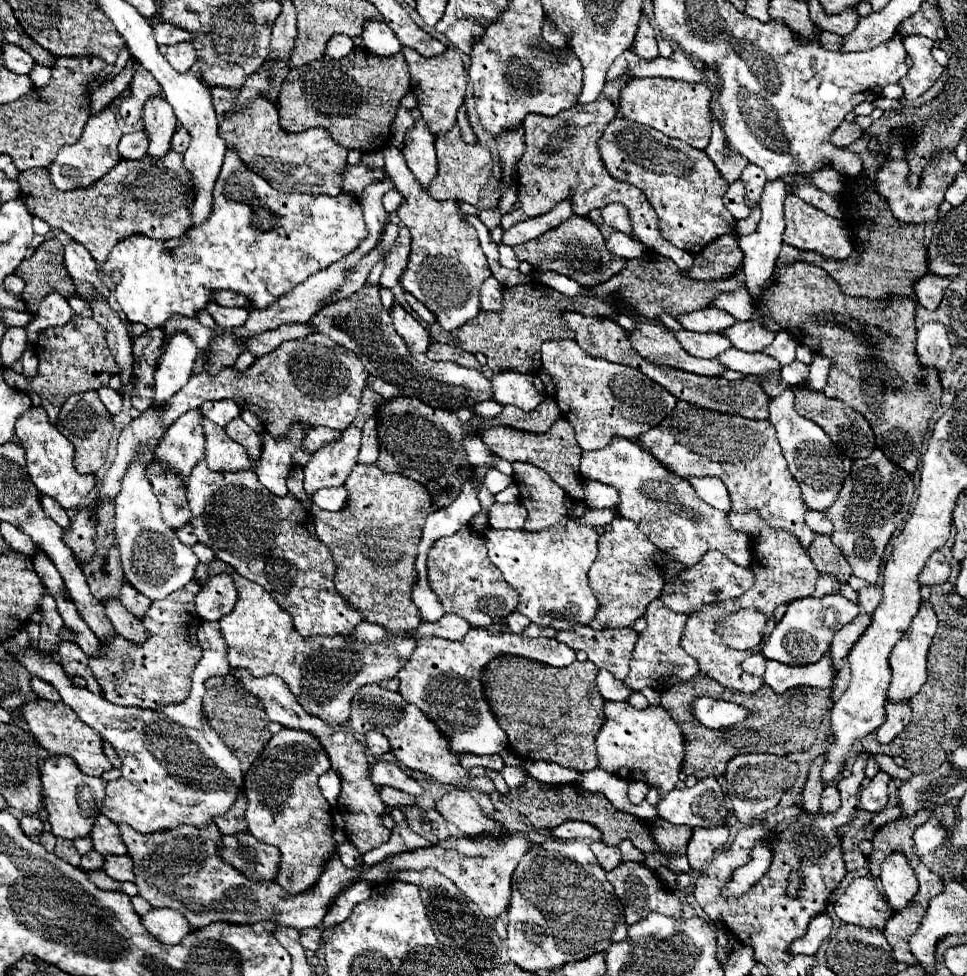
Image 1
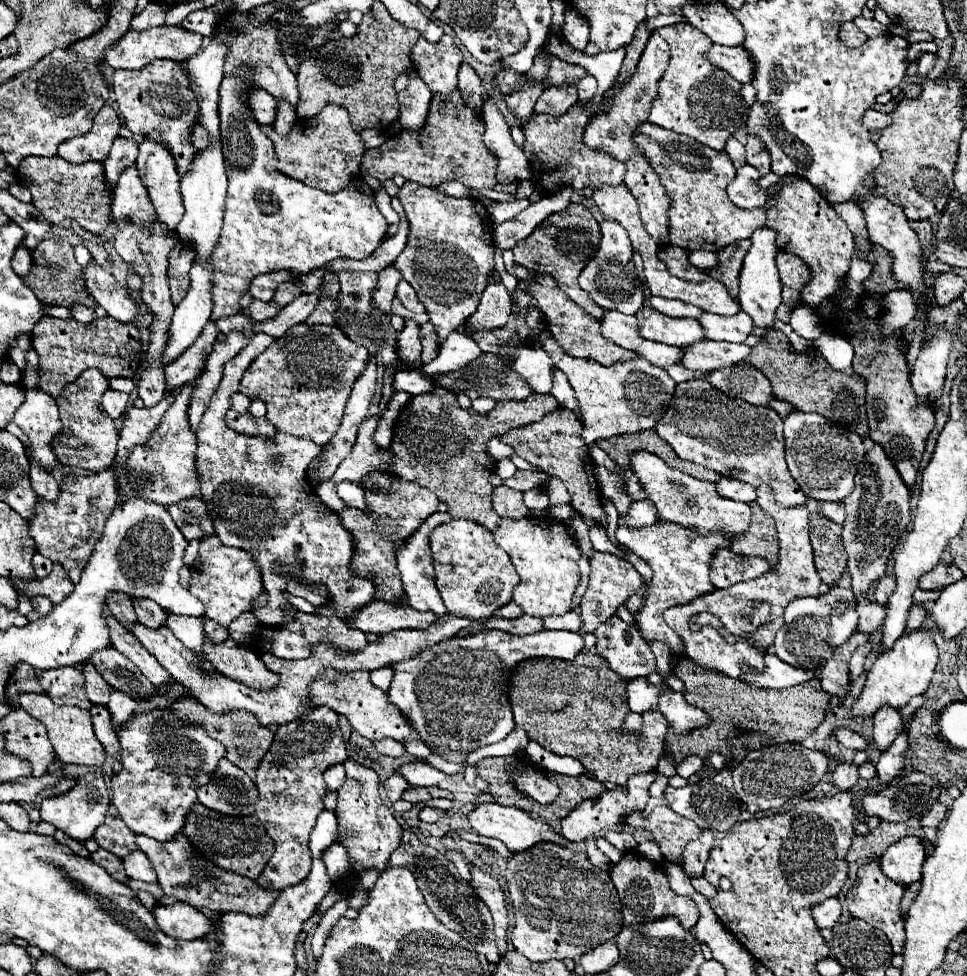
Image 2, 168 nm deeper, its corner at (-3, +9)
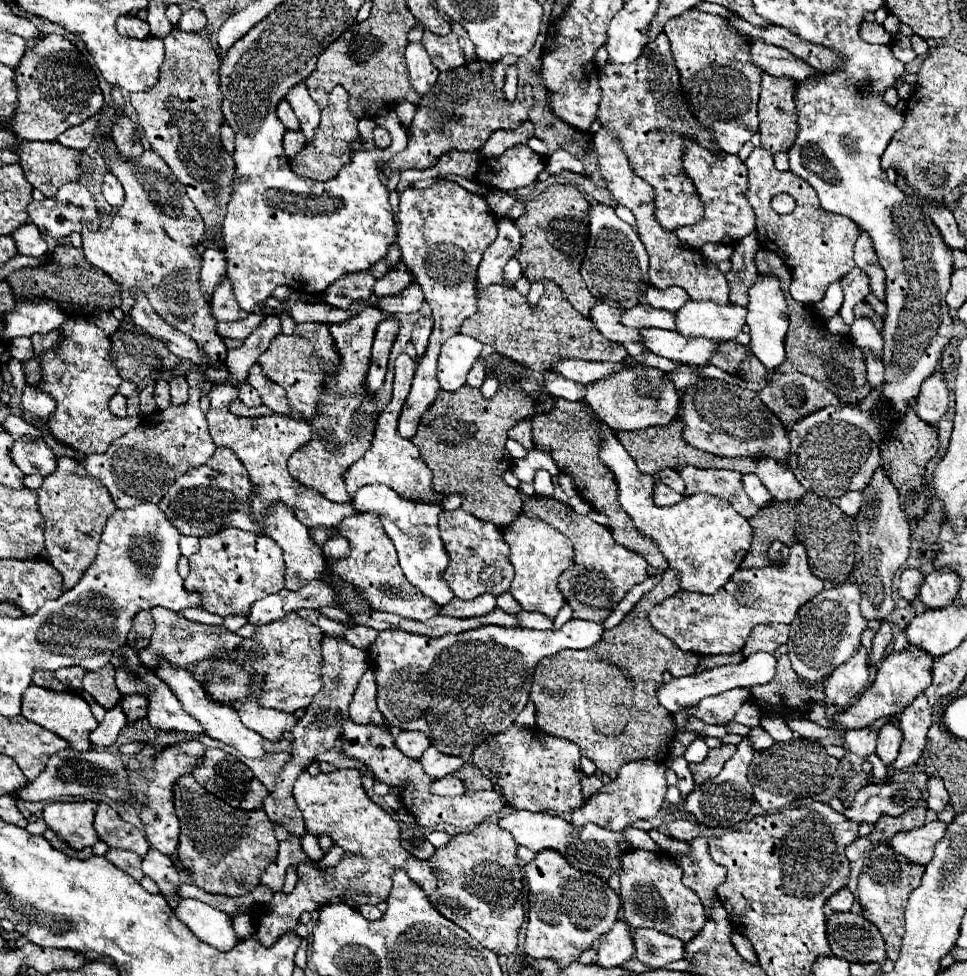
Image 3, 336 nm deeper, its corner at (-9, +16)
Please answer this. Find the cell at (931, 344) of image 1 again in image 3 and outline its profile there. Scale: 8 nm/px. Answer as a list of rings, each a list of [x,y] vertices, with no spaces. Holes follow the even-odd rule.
[[[934,372],[922,384],[920,398],[916,400],[916,408],[912,408],[926,424],[938,426],[940,418],[948,410],[948,388],[942,372]]]

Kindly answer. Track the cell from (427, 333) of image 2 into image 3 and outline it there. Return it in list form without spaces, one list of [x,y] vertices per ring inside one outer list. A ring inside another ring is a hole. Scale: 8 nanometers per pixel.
[[[420,318],[420,320],[414,324],[412,338],[410,338],[410,342],[412,342],[414,348],[416,348],[416,352],[424,352],[424,350],[426,350],[430,334],[432,334],[432,320],[430,320],[430,318]]]

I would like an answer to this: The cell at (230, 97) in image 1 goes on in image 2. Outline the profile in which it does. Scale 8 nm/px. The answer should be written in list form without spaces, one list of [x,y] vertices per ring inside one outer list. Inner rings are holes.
[[[250,89],[248,93],[248,107],[252,109],[254,119],[262,125],[272,125],[274,117],[276,117],[276,99],[270,97],[264,89]]]

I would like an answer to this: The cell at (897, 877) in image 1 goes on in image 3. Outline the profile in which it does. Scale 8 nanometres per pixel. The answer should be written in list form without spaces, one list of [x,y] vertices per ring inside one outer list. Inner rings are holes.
[[[934,820],[930,824],[924,824],[920,828],[900,832],[890,840],[890,846],[894,852],[918,862],[918,864],[928,864],[934,856],[934,846],[944,838],[946,824],[940,820]]]

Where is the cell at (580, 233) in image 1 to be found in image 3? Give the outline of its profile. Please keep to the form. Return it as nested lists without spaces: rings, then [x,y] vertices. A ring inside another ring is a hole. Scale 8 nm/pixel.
[[[564,184],[548,186],[536,198],[524,202],[524,214],[516,218],[516,226],[520,228],[522,242],[514,258],[522,266],[522,276],[530,282],[556,282],[572,308],[580,310],[582,316],[588,316],[596,304],[596,298],[588,292],[578,272],[588,244],[588,202],[582,192]]]

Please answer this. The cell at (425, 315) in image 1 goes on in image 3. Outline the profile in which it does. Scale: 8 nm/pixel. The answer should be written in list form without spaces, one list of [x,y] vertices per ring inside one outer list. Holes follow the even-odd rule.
[[[394,270],[394,272],[388,272],[384,278],[376,280],[374,294],[376,296],[394,296],[394,294],[402,292],[410,282],[412,282],[412,274],[410,272]]]

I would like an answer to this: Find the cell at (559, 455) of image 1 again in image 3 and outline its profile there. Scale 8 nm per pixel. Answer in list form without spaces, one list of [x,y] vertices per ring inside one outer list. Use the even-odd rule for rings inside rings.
[[[558,400],[556,406],[550,412],[544,414],[536,414],[536,418],[532,418],[532,434],[534,434],[534,444],[540,448],[546,448],[554,462],[558,464],[560,472],[572,476],[576,488],[580,494],[588,494],[588,502],[594,510],[606,514],[612,520],[612,534],[616,538],[616,542],[624,544],[626,548],[630,548],[632,552],[640,554],[642,558],[646,558],[646,562],[656,568],[656,570],[666,570],[668,562],[664,560],[664,554],[658,550],[656,542],[648,536],[644,536],[634,524],[632,518],[620,508],[618,502],[618,492],[616,492],[616,480],[612,476],[612,472],[608,472],[608,466],[600,460],[598,452],[600,452],[600,436],[596,432],[596,424],[592,424],[592,418],[588,414],[588,410],[578,404],[578,402],[568,402],[568,400]]]

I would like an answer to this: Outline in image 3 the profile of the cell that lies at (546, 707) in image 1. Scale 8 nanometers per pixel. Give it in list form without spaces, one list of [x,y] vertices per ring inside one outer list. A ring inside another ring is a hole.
[[[672,570],[662,574],[662,580],[642,596],[642,600],[632,608],[632,612],[614,628],[606,630],[602,640],[584,650],[562,650],[554,656],[548,656],[538,662],[534,672],[534,682],[530,690],[530,700],[536,706],[536,724],[544,728],[544,732],[572,740],[580,746],[582,754],[590,758],[596,768],[608,778],[616,778],[620,766],[632,760],[652,760],[664,762],[668,758],[670,742],[676,734],[672,726],[670,732],[670,712],[662,708],[656,700],[656,690],[662,684],[662,674],[670,672],[674,678],[692,676],[698,668],[700,656],[694,652],[684,652],[676,644],[672,644],[666,636],[656,632],[648,620],[648,612],[660,604],[662,600],[674,596],[680,590],[678,576]]]

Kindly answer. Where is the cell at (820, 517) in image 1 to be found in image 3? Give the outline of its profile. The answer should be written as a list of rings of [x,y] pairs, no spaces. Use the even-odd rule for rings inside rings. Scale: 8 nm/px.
[[[848,492],[848,494],[840,496],[836,504],[840,506],[840,510],[842,510],[844,514],[856,516],[858,510],[860,510],[860,506],[862,506],[862,492]]]

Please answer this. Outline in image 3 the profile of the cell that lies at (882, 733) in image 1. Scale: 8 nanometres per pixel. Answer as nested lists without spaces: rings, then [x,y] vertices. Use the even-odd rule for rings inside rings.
[[[884,726],[880,730],[880,738],[878,738],[878,748],[876,748],[876,754],[878,758],[886,764],[886,766],[892,766],[896,756],[898,756],[898,750],[900,750],[900,740],[902,740],[902,732],[898,726]]]

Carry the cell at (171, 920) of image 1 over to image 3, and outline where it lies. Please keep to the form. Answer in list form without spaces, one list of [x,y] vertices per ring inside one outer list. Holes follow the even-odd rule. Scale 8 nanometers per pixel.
[[[180,900],[174,912],[196,938],[218,948],[220,952],[228,952],[236,946],[238,936],[232,928],[232,916],[226,912],[200,900]]]

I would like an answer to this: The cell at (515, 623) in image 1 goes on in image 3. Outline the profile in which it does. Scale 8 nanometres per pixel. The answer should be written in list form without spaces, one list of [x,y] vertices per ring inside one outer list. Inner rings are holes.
[[[504,592],[498,596],[498,608],[502,608],[508,614],[518,614],[520,612],[520,604],[512,598],[510,592]]]

